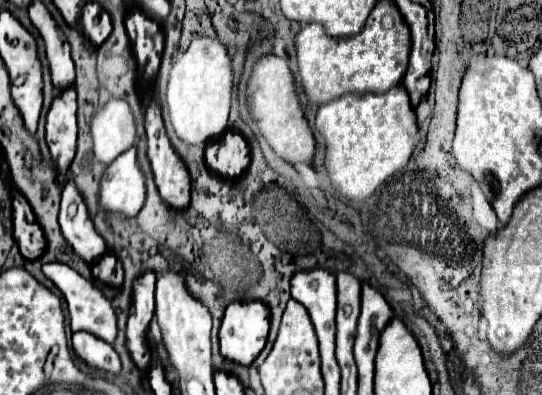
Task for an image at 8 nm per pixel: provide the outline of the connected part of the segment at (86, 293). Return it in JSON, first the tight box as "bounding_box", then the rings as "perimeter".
{"bounding_box":[41,263,117,343],"perimeter":[[[47,263],[41,267],[43,275],[55,283],[55,287],[63,293],[67,305],[69,305],[69,321],[71,321],[71,331],[87,331],[93,333],[95,337],[101,337],[107,343],[115,341],[117,335],[117,317],[111,307],[111,303],[103,297],[103,293],[89,283],[85,277],[81,277],[77,271],[73,271],[69,265],[63,263]]]}

